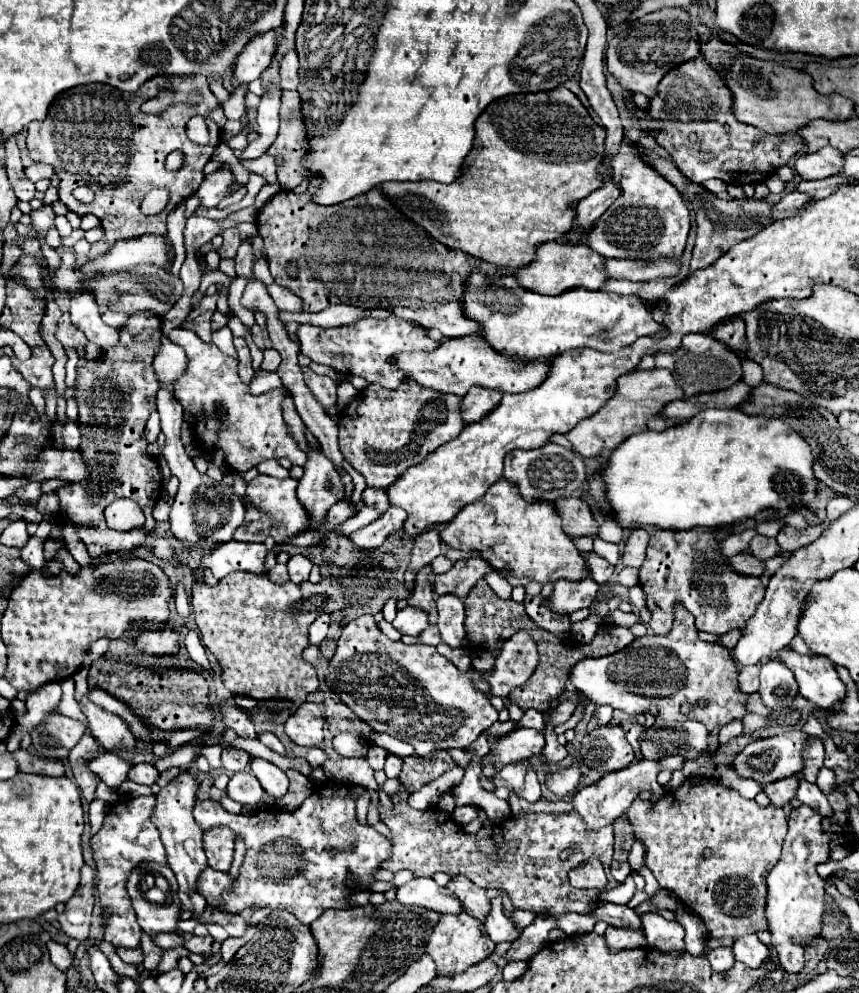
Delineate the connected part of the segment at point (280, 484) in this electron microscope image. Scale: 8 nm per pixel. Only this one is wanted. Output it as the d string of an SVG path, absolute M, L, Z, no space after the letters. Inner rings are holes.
M256 476L246 490L246 502L254 508L258 508L260 512L260 520L258 522L244 522L236 532L234 538L242 540L242 542L264 542L266 536L272 536L276 544L284 544L288 540L292 540L298 534L304 532L314 532L320 526L314 526L308 518L308 512L302 508L300 500L296 498L296 486L298 480L286 478L286 480L278 480L278 478L270 478L270 476Z

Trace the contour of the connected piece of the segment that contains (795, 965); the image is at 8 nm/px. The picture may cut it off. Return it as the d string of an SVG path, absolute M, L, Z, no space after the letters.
M808 806L794 808L790 812L790 820L788 820L788 834L784 838L782 858L766 878L766 882L768 882L768 908L766 908L768 932L772 934L772 942L774 942L780 966L788 974L800 974L804 970L804 942L812 940L822 930L826 882L818 876L816 866L822 862L828 862L828 860L830 860L830 840L828 840L828 834L820 826L820 816L816 816L816 812L812 812L812 808L808 808Z

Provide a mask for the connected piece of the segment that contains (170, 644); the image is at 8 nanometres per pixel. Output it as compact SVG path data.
M166 628L166 630L142 630L138 636L134 636L134 646L142 654L154 654L154 656L174 656L180 650L178 632Z

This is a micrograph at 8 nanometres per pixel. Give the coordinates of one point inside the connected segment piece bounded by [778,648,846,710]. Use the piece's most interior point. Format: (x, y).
(819, 683)

